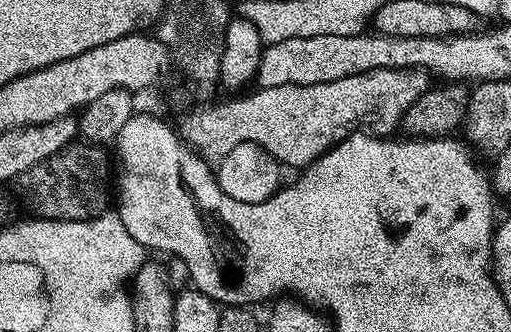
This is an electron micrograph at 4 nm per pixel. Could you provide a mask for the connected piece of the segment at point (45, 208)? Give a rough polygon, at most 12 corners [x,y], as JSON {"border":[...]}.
{"border":[[71,143],[16,179],[33,216],[90,221],[112,205],[112,157]]}

